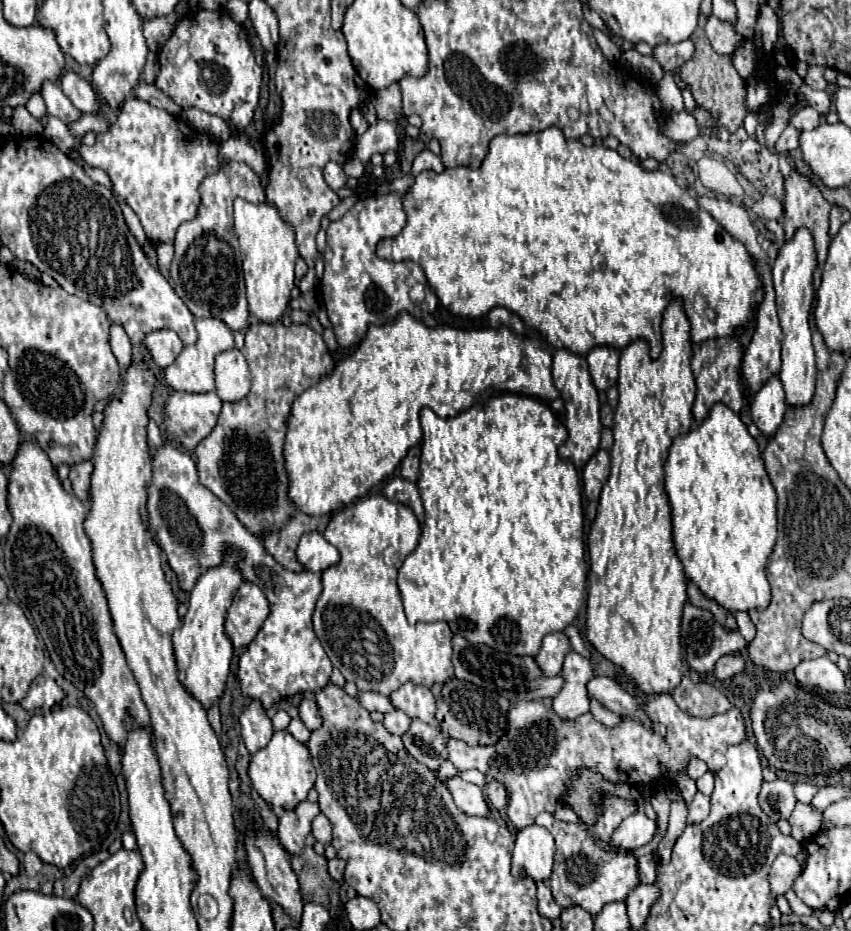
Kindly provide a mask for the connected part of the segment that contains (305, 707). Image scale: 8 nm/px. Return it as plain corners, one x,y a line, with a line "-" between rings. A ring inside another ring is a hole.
302,699
302,703
300,703
300,719
304,721
304,725
310,729
310,731
316,731
316,729
320,729
322,727
322,715
320,715
320,711
318,711
318,705
316,705
316,701
312,701
312,699

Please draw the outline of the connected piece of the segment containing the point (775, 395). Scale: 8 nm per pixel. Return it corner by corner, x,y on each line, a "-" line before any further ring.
772,375
754,395
752,401
752,421
754,425
768,437
776,433
780,421
784,421
786,409
786,395
778,375

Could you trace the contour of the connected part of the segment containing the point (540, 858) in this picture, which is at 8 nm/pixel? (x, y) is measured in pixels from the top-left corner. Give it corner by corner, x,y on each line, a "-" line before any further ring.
528,825
518,831
512,853
512,871
516,875
530,875
534,881
546,881
552,873
554,837
546,827

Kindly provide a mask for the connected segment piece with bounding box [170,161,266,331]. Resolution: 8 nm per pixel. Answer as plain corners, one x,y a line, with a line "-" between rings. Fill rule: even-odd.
228,163
214,175
208,175
200,185
200,209
196,219
180,225
176,233
176,255
170,267
174,289
194,317
218,317
230,331
248,327
248,301
244,287
242,261
236,257
236,235
232,225
232,201
242,197
252,203
266,199
260,177
244,163

